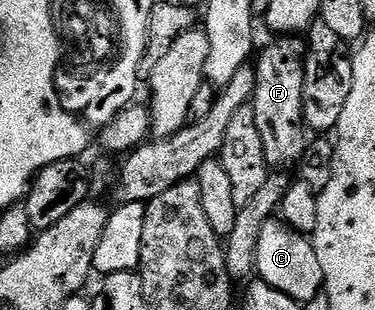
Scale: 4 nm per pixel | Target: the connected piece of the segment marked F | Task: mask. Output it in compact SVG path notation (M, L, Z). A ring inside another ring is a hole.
M281 35L255 57L255 68L257 78L255 79L255 91L251 98L253 114L255 115L255 127L259 127L259 139L263 139L263 155L265 162L274 170L281 171L284 165L296 166L300 162L303 151L307 144L307 130L303 119L303 75L305 74L305 50L306 46L301 45L296 36Z

